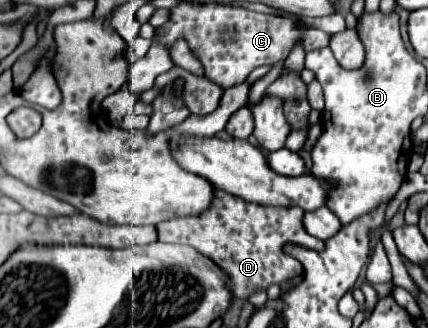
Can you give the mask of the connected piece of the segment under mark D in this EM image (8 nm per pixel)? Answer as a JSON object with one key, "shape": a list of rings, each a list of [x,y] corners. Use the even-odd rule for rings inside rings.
{"shape":[[[216,191],[212,205],[204,213],[162,221],[156,225],[156,229],[162,243],[190,245],[218,263],[218,267],[222,267],[230,279],[230,289],[234,291],[236,303],[240,303],[240,299],[246,301],[258,289],[266,291],[274,283],[280,285],[282,281],[302,275],[304,267],[300,261],[282,253],[282,245],[286,241],[300,243],[316,251],[324,249],[324,241],[306,233],[302,217],[304,213],[298,211],[298,207],[290,207],[290,211],[282,211],[282,207],[258,207],[226,191]],[[240,235],[250,239],[240,239]]]}

